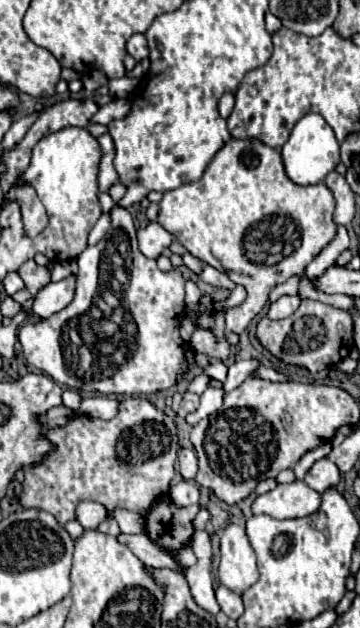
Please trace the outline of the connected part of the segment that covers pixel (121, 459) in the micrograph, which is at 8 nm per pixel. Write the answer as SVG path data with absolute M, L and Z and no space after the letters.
M140 397L122 399L118 405L118 415L110 421L94 419L88 415L74 415L68 419L64 427L48 429L44 437L52 441L52 457L48 457L48 461L40 461L40 465L32 465L32 469L24 469L22 493L18 497L18 503L24 509L36 507L52 513L60 525L66 525L76 517L76 505L80 501L96 501L104 505L110 513L116 507L134 513L146 511L156 499L156 495L168 489L174 477L174 463L180 449L178 433L172 417L158 411L148 399L140 399Z

